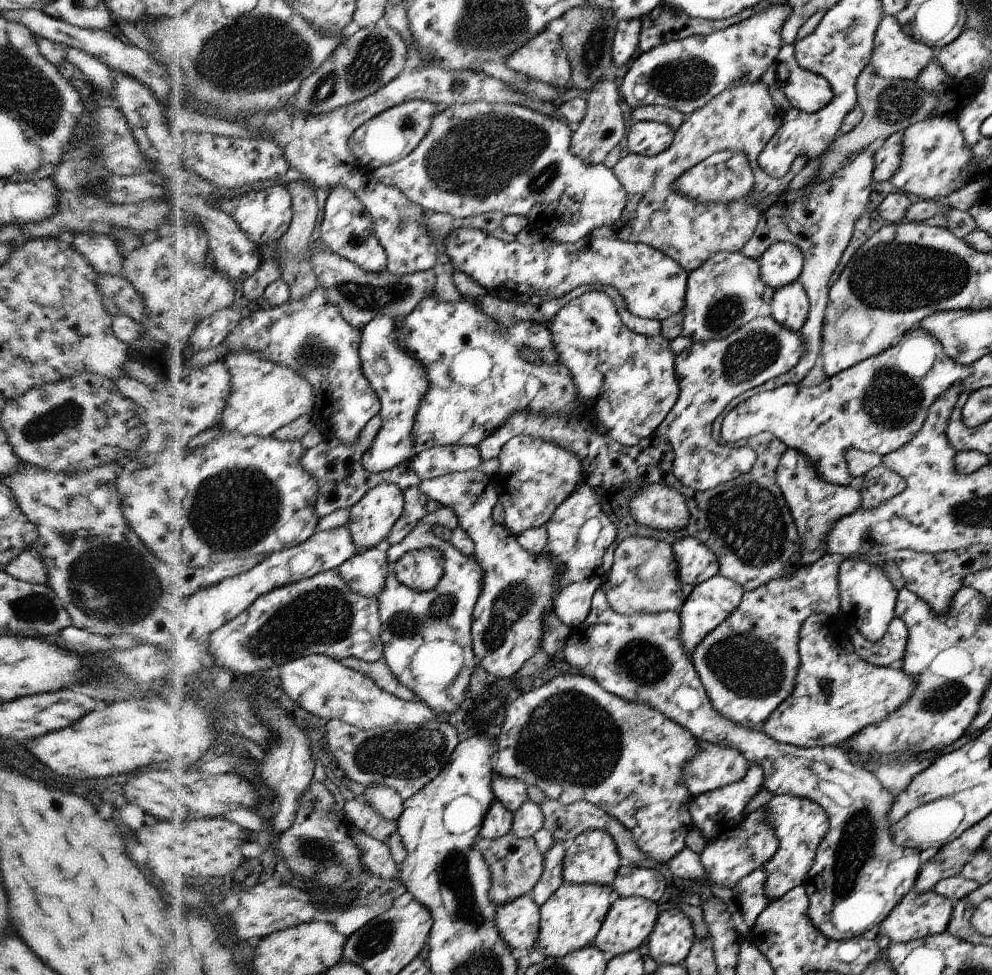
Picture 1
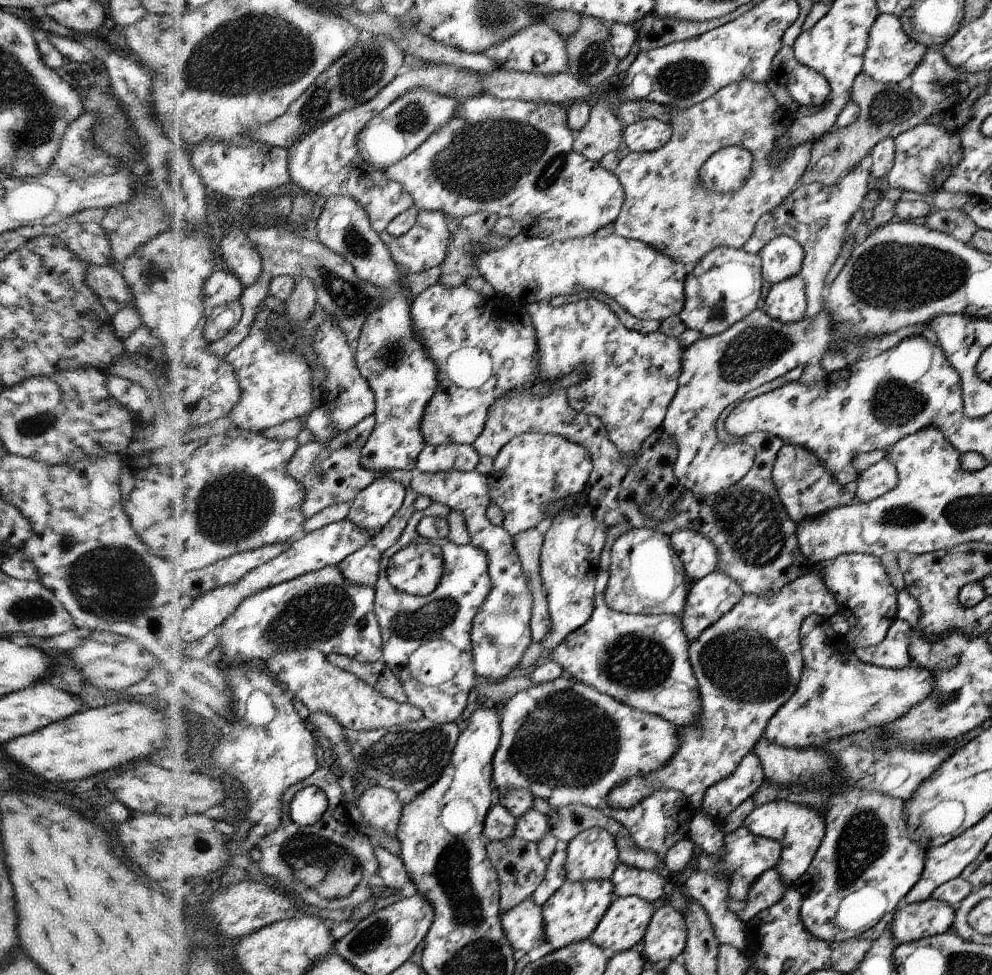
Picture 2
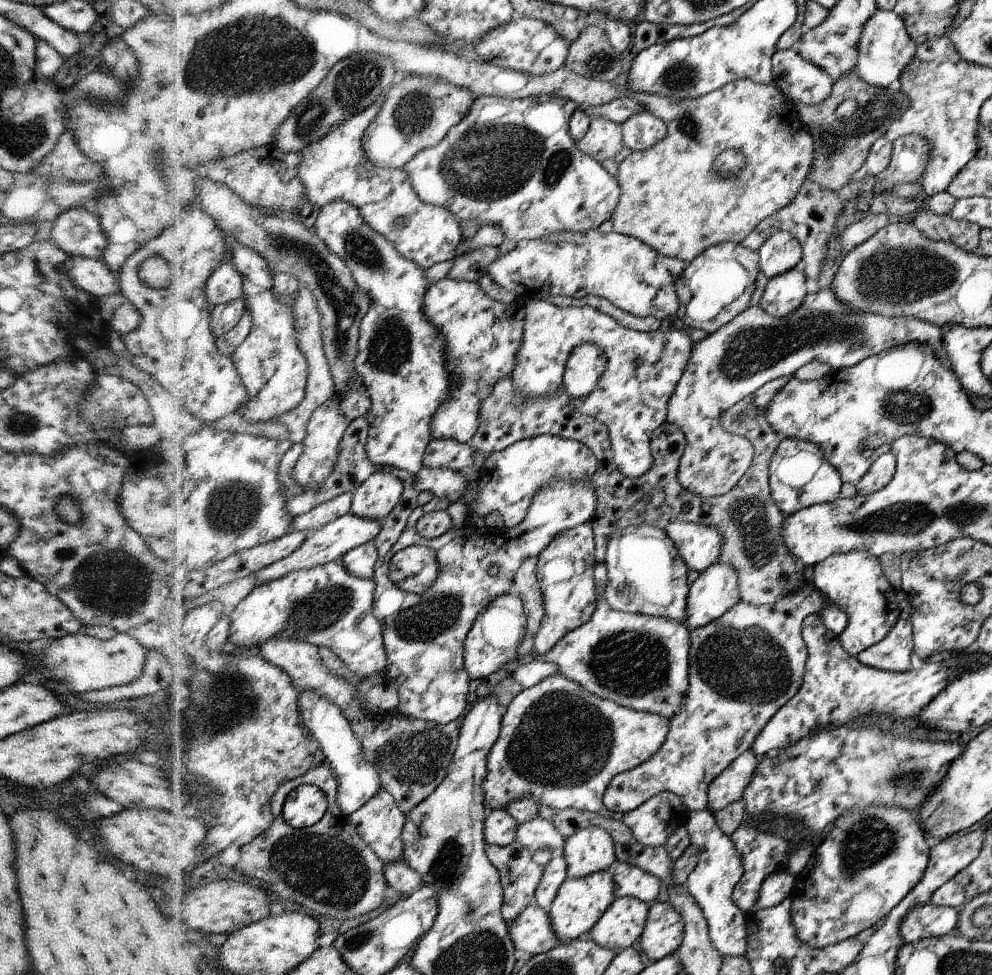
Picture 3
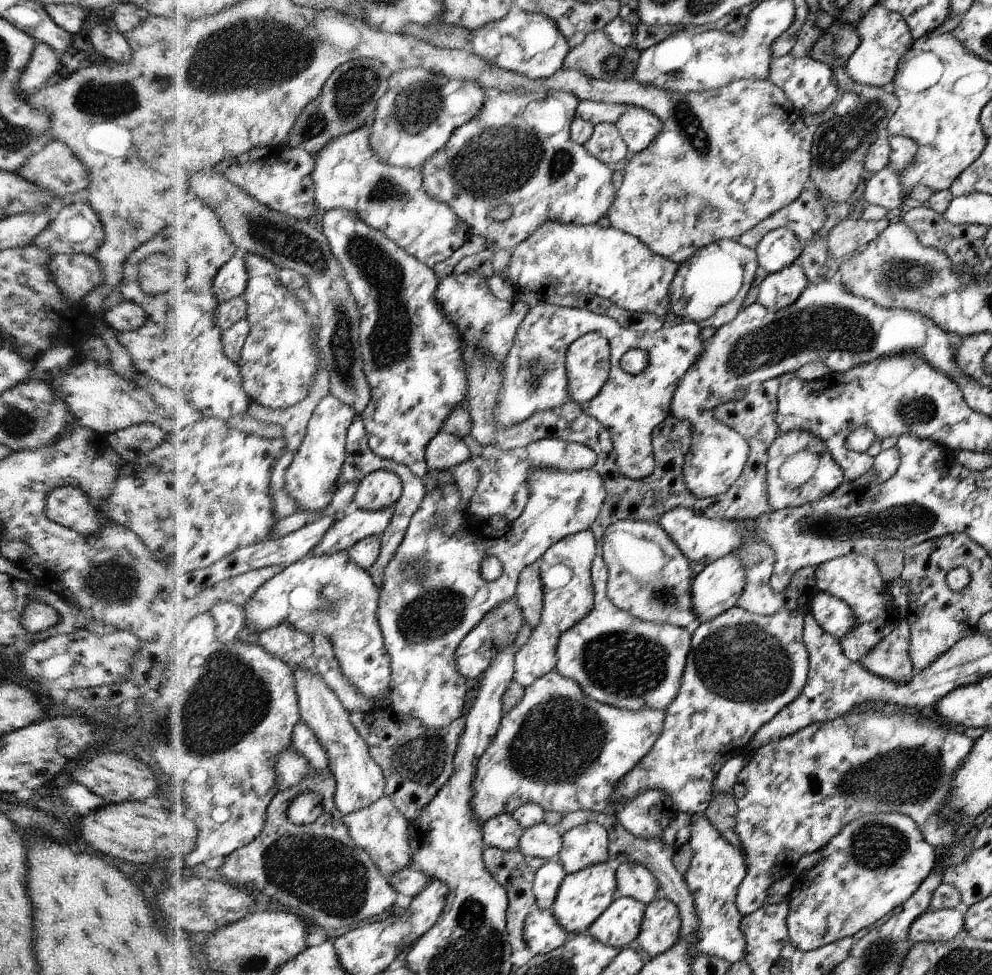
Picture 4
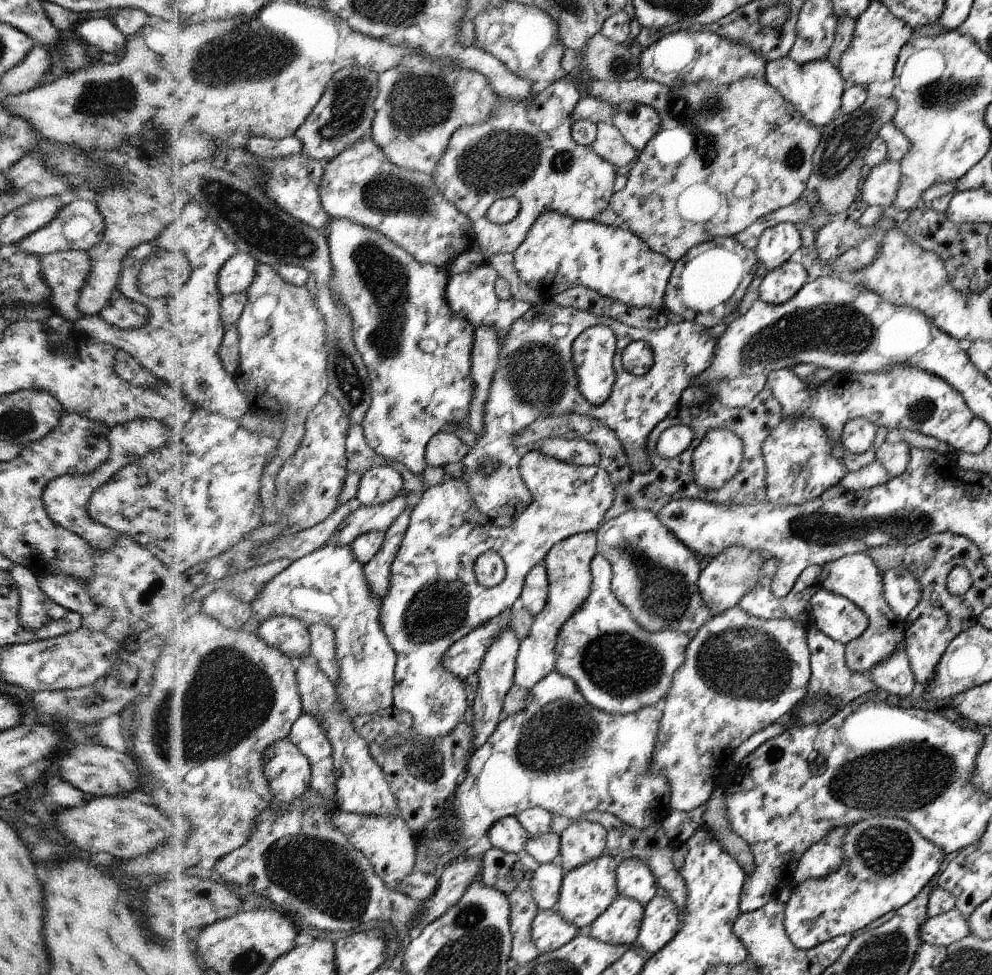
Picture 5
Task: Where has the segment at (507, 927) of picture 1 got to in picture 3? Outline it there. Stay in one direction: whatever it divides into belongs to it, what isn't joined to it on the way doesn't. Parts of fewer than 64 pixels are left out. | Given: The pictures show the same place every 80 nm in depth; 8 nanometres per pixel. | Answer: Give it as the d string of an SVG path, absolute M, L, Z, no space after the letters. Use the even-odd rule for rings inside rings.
M535 903L528 905L508 926L516 948L528 954L545 953L560 944L550 914Z

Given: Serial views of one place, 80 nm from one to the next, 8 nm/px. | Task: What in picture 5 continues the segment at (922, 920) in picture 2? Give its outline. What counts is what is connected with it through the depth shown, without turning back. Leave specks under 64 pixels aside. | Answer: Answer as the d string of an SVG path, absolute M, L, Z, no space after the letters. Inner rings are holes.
M954 907L938 916L929 916L920 930L923 943L936 946L948 946L964 940L971 933L967 918Z

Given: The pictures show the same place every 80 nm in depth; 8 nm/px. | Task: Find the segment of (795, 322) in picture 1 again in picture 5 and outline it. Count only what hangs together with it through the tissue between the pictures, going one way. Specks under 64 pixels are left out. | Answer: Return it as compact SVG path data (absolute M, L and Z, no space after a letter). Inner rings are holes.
M799 260L784 263L768 271L759 286L759 300L769 305L783 305L794 298L808 282L806 269Z

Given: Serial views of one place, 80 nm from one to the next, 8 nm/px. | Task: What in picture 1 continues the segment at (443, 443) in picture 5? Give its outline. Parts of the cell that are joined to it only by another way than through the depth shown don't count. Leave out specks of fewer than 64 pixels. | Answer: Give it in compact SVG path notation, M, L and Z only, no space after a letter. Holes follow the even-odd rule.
M446 445L422 451L412 460L411 465L423 481L450 473L473 471L482 462L479 447Z

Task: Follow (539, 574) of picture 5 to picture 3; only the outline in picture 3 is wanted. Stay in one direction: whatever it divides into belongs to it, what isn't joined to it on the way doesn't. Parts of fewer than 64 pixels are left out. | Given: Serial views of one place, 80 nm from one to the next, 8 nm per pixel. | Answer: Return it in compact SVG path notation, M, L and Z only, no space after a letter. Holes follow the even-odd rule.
M526 557L514 576L513 586L523 599L527 615L527 631L535 636L545 617L543 592L537 577L537 557Z

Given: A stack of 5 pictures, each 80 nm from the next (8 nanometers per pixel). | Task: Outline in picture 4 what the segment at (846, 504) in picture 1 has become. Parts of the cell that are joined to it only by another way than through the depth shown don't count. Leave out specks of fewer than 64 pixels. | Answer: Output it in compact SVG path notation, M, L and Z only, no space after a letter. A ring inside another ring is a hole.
M779 432L769 447L767 486L769 504L776 511L820 501L823 497L831 496L845 481L843 470L832 459L825 442L809 432Z

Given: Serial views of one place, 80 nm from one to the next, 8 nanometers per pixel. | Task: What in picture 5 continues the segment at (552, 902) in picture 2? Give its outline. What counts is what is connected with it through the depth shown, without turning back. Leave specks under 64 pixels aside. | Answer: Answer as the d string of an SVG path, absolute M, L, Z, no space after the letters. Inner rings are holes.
M602 854L578 869L566 872L554 910L581 931L585 931L617 899L619 886L616 886L616 866L618 862L614 858Z

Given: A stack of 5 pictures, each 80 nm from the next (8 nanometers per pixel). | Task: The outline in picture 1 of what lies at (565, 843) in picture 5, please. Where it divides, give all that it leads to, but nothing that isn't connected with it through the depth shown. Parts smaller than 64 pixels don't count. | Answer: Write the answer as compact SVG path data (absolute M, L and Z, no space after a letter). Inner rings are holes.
M585 830L574 839L566 852L563 865L563 879L566 883L577 885L610 886L618 876L620 868L619 847L607 831Z

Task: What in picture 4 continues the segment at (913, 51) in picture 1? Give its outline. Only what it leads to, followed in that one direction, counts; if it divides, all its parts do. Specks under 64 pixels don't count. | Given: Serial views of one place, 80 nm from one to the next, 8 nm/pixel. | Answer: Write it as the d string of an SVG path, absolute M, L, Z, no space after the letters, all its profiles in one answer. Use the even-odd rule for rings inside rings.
M876 4L861 19L861 22L856 26L856 32L858 33L860 44L858 44L858 47L845 64L849 77L855 83L870 84L870 86L875 87L883 87L888 82L893 82L900 62L914 46L914 39L906 19L903 15L889 11L887 7Z

